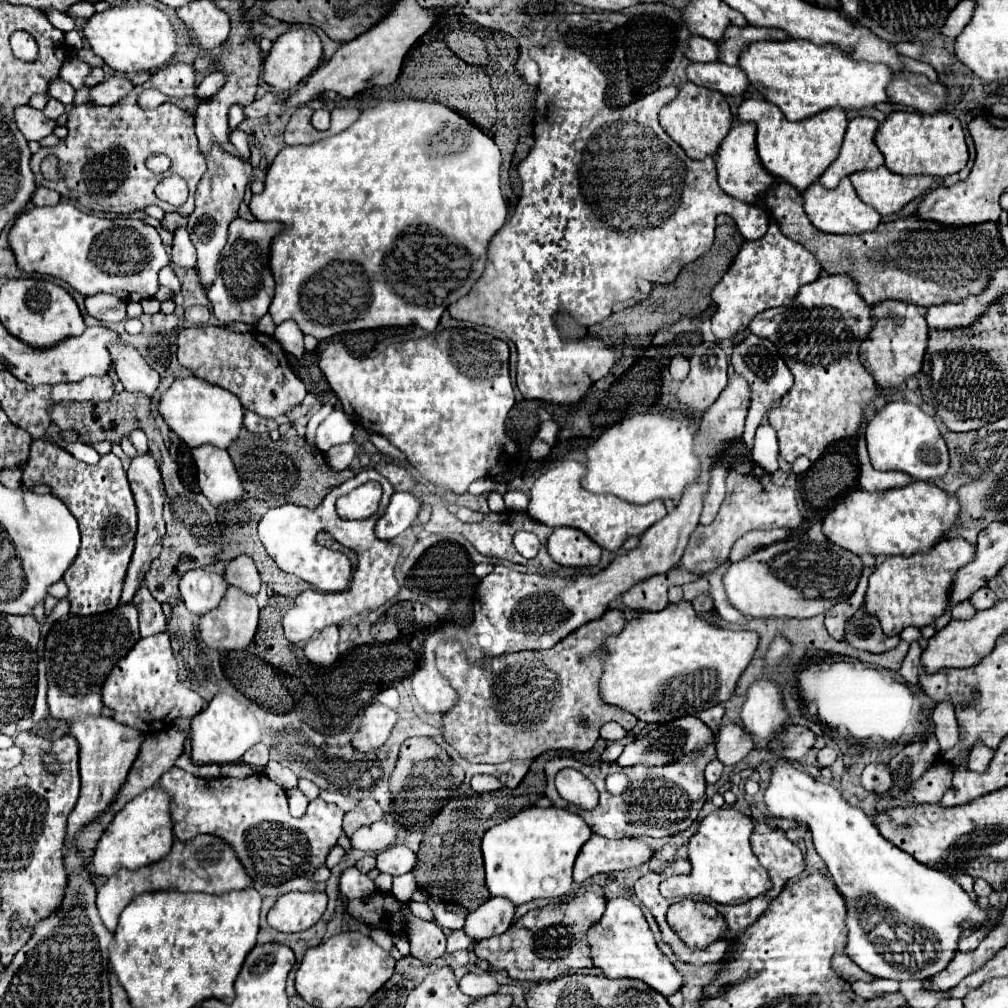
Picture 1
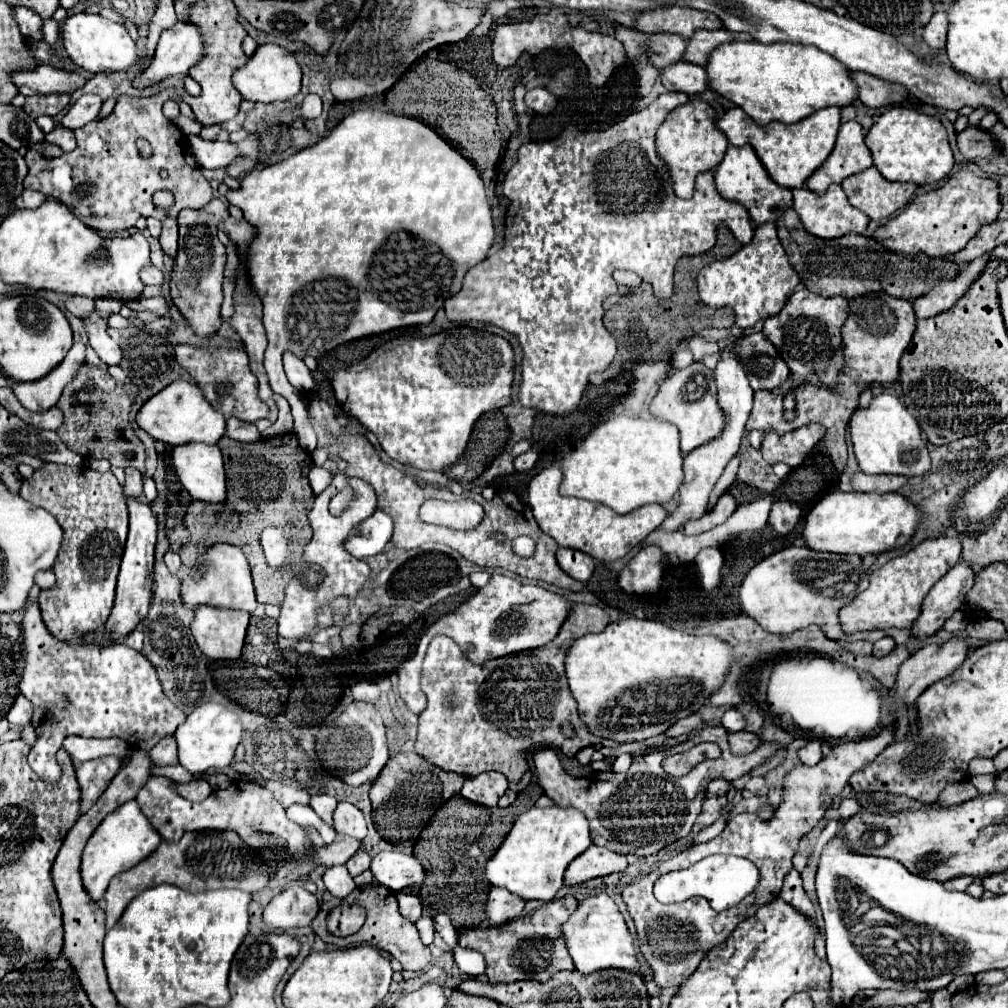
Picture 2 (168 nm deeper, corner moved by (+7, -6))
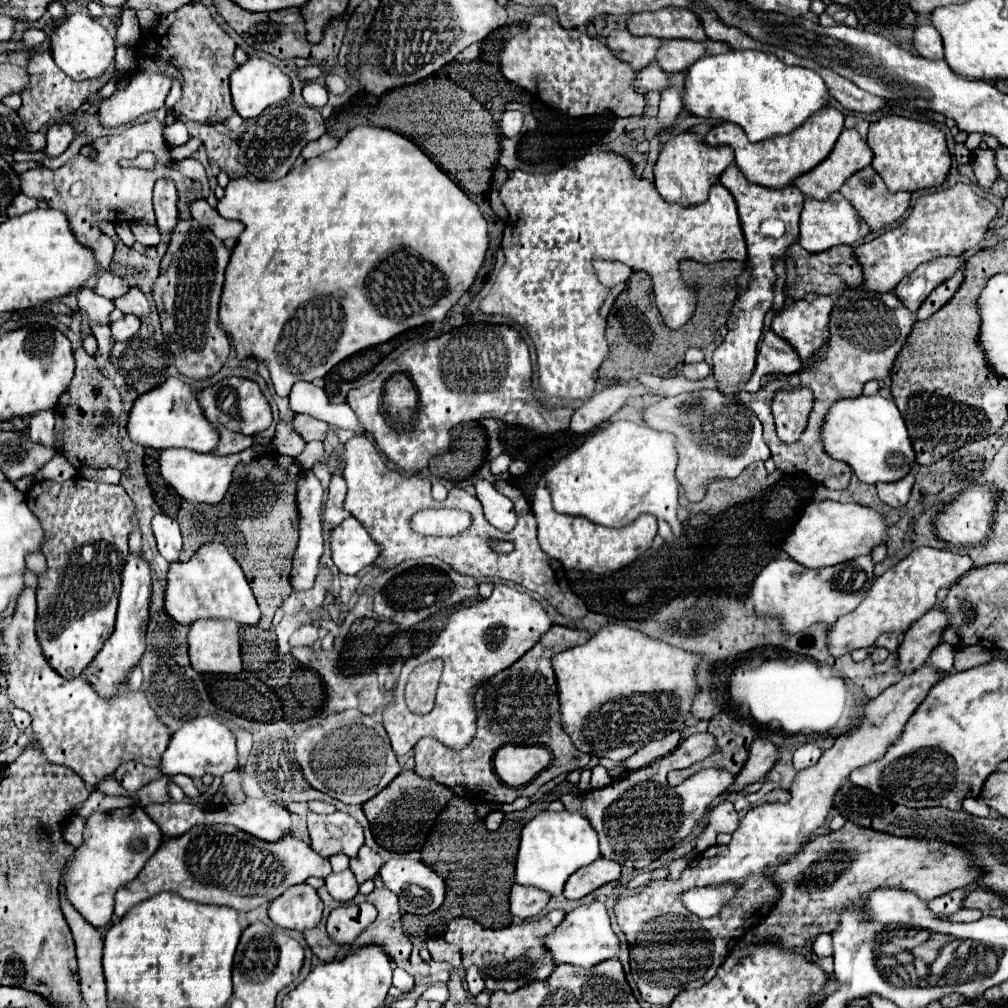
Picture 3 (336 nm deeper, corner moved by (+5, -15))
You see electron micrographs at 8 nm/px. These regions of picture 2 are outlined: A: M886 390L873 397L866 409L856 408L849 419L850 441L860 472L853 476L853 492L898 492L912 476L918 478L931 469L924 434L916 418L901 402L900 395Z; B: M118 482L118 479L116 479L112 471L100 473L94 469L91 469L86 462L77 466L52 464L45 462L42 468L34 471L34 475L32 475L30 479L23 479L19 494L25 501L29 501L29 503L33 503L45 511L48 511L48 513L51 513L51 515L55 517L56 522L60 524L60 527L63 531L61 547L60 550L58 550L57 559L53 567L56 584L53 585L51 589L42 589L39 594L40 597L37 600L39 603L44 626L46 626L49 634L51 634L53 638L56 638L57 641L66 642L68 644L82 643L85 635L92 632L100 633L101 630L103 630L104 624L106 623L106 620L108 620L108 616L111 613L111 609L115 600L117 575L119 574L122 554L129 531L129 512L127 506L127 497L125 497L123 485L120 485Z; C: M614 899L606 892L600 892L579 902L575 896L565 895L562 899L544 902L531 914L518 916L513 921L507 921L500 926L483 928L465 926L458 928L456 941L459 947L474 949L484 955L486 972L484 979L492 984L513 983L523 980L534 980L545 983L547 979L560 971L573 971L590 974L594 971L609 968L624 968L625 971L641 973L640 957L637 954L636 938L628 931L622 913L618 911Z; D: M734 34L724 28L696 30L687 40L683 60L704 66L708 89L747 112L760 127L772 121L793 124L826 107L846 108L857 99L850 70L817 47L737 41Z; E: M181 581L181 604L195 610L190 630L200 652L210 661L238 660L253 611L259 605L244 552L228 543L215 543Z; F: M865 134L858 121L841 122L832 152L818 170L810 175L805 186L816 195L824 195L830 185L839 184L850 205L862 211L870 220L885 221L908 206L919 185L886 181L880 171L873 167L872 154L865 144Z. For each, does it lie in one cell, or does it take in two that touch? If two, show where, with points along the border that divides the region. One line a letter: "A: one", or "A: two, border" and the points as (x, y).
A: two, border (860, 471), (866, 473), (903, 474), (909, 477)
B: one
C: two, border (579, 902), (560, 927), (564, 946), (575, 968)
D: two, border (734, 40), (720, 43), (707, 57), (705, 66)
E: two, border (195, 610), (200, 605), (206, 604), (221, 608), (235, 608), (249, 614)
F: two, border (872, 166), (846, 176), (839, 184)

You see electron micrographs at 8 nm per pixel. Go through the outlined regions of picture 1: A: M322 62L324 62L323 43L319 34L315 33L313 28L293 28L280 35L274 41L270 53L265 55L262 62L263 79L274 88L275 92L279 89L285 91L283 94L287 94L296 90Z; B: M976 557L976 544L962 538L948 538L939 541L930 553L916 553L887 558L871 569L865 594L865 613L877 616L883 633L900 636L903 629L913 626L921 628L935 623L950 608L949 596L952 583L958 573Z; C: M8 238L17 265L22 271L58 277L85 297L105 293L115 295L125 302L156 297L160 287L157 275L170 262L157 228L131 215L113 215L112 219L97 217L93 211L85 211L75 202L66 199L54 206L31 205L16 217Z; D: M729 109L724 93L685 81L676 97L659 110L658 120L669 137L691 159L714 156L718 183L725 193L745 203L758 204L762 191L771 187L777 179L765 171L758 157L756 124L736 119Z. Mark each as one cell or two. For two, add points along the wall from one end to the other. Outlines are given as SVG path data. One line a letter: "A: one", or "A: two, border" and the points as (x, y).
A: one
B: one
C: one
D: two, border (736, 119), (720, 141), (714, 156)

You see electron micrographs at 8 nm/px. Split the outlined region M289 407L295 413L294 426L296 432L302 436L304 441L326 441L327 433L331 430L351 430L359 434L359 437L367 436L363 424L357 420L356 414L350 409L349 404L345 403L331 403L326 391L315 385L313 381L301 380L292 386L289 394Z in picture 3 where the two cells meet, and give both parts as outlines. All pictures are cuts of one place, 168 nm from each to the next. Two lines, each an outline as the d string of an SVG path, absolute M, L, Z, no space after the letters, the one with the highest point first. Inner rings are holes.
M301 380L292 386L289 394L289 407L295 415L307 415L322 420L331 426L331 430L351 430L359 437L367 436L363 424L349 404L331 403L326 391L313 381Z
M295 415L293 418L296 432L302 436L304 441L326 441L326 436L331 431L331 426L307 415Z

